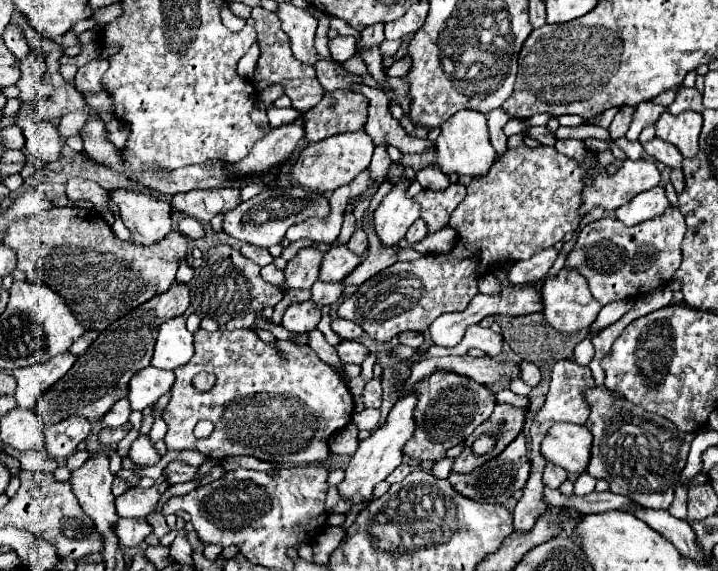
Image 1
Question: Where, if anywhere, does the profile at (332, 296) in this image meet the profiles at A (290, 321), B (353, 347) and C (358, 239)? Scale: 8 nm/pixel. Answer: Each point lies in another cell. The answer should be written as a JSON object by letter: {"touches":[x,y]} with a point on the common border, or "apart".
{"A":{"touches":[315,305]},"B":"apart","C":"apart"}

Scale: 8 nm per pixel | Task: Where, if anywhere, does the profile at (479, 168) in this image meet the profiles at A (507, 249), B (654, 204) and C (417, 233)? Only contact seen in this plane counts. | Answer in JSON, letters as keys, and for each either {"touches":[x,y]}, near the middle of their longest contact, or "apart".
{"A":{"touches":[486,173]},"B":"apart","C":"apart"}

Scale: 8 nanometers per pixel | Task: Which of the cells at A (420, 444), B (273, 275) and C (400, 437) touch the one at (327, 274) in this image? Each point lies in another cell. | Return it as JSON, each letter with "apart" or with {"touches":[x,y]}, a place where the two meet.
{"A":"apart","B":"apart","C":"apart"}

